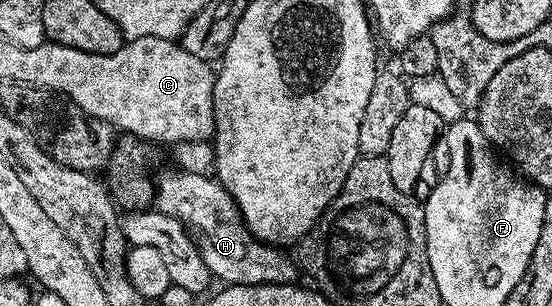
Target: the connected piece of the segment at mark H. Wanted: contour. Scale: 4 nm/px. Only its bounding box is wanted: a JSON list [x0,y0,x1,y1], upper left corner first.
[154,168,300,286]

